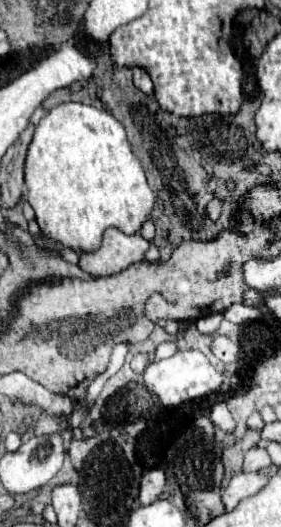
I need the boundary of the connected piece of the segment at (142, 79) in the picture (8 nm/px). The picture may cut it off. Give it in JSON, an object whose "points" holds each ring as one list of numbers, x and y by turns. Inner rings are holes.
{"points":[[135,67,135,69,133,69,133,83,135,83,135,87,139,87,143,93,147,93,147,95,151,95,151,93,153,93,151,77,149,77,143,69,139,69,139,67]]}

